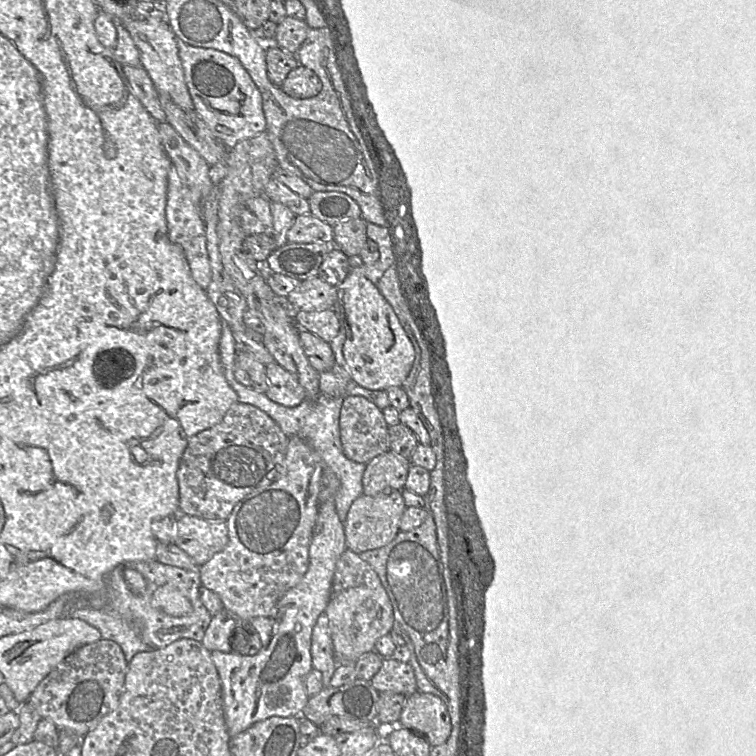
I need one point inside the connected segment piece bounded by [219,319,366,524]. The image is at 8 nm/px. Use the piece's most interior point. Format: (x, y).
(315, 421)

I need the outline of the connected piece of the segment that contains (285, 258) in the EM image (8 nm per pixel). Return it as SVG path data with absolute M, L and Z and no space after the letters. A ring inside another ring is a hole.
M287 242L268 256L264 266L272 273L303 281L318 276L319 267L329 251L331 245L324 242Z

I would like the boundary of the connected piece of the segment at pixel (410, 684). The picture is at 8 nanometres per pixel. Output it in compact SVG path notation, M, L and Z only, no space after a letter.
M391 657L383 659L381 668L370 682L379 693L393 692L407 697L418 691L411 665Z

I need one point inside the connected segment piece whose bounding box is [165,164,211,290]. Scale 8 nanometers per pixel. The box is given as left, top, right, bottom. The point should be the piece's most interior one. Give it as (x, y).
(185, 227)

